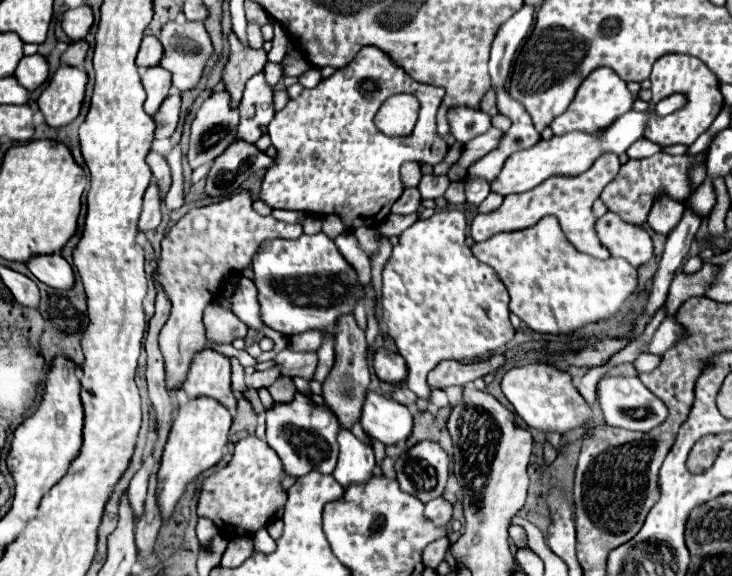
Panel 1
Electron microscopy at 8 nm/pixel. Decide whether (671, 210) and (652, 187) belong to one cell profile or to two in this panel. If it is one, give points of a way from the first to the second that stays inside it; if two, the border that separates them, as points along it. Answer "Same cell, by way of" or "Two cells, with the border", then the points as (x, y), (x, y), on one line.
Two cells, with the border (647, 223), (652, 205), (660, 195), (664, 194), (673, 198), (673, 200), (685, 203)

